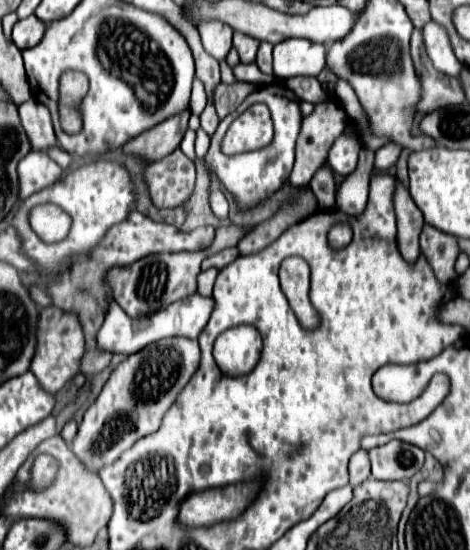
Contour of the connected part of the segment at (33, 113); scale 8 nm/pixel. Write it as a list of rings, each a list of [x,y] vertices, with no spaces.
[[[29,99],[19,105],[19,117],[25,133],[31,139],[33,149],[51,149],[57,145],[51,115],[45,105],[37,103],[35,99]]]

